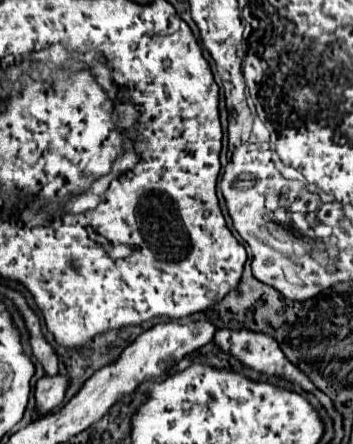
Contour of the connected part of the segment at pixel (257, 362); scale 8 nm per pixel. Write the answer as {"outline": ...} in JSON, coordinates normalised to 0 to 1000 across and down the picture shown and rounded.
{"outline":[[[635,739],[635,743],[618,743],[618,752],[606,757],[606,770],[612,770],[635,793],[657,797],[663,806],[674,806],[680,815],[703,820],[703,824],[708,824],[714,833],[725,833],[725,838],[765,842],[765,847],[782,842],[782,847],[799,847],[799,851],[810,851],[810,856],[822,856],[822,860],[839,860],[839,865],[850,865],[867,883],[884,883],[895,896],[912,887],[912,883],[878,860],[878,851],[867,851],[867,842],[856,842],[856,833],[844,833],[844,829],[799,797],[788,770],[782,770],[771,757],[759,757],[759,752],[714,748],[714,743],[697,743],[697,739],[686,739],[686,743],[646,743],[646,739]]]}

